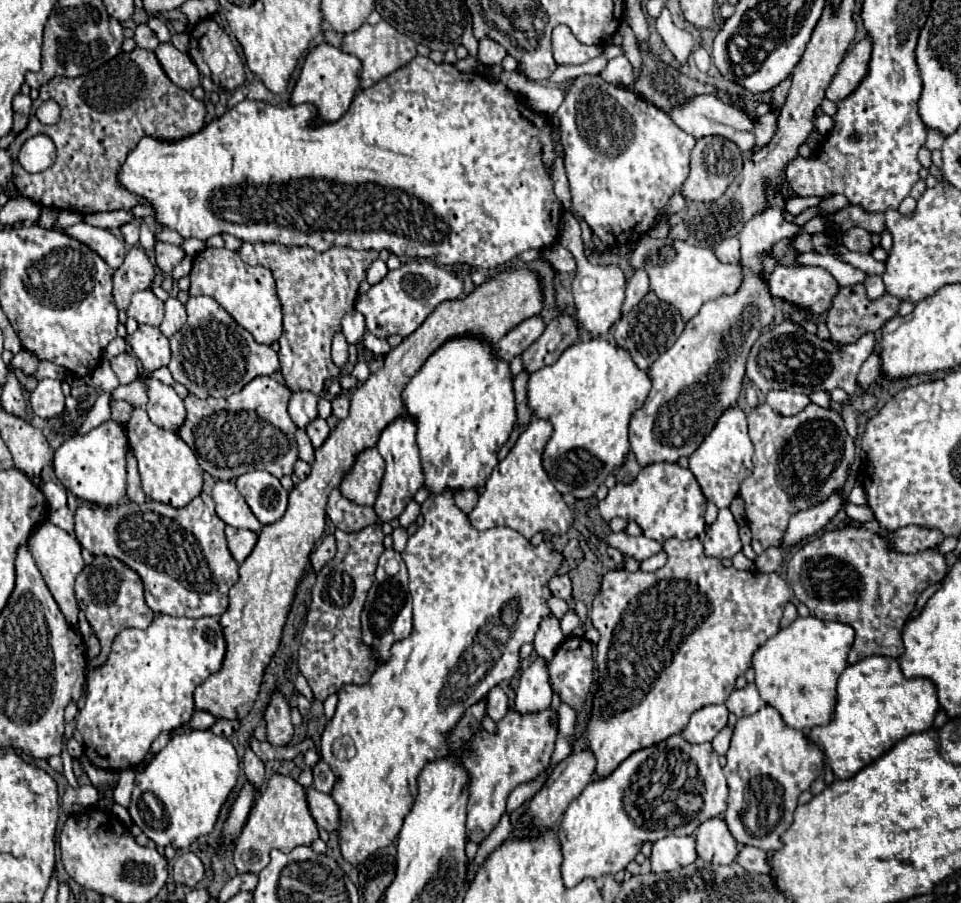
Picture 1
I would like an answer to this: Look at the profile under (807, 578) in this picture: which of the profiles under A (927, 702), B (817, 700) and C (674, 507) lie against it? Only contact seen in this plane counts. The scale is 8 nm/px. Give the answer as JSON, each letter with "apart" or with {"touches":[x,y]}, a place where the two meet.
{"A":{"touches":[872,656]},"B":{"touches":[840,622]},"C":"apart"}

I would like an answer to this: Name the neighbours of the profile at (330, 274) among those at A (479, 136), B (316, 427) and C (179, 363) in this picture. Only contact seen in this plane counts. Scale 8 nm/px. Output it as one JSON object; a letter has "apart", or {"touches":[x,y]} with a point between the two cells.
{"A":{"touches":[310,246]},"B":"apart","C":{"touches":[278,361]}}

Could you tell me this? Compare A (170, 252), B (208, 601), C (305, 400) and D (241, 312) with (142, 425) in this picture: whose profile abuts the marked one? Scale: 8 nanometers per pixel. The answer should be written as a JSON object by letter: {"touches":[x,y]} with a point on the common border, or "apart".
{"A":"apart","B":{"touches":[174,506]},"C":"apart","D":"apart"}

